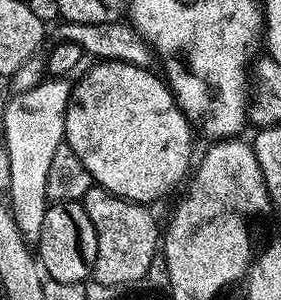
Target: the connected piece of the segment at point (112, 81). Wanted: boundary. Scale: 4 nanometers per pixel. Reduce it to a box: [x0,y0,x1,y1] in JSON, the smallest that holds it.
[65,60,196,204]

